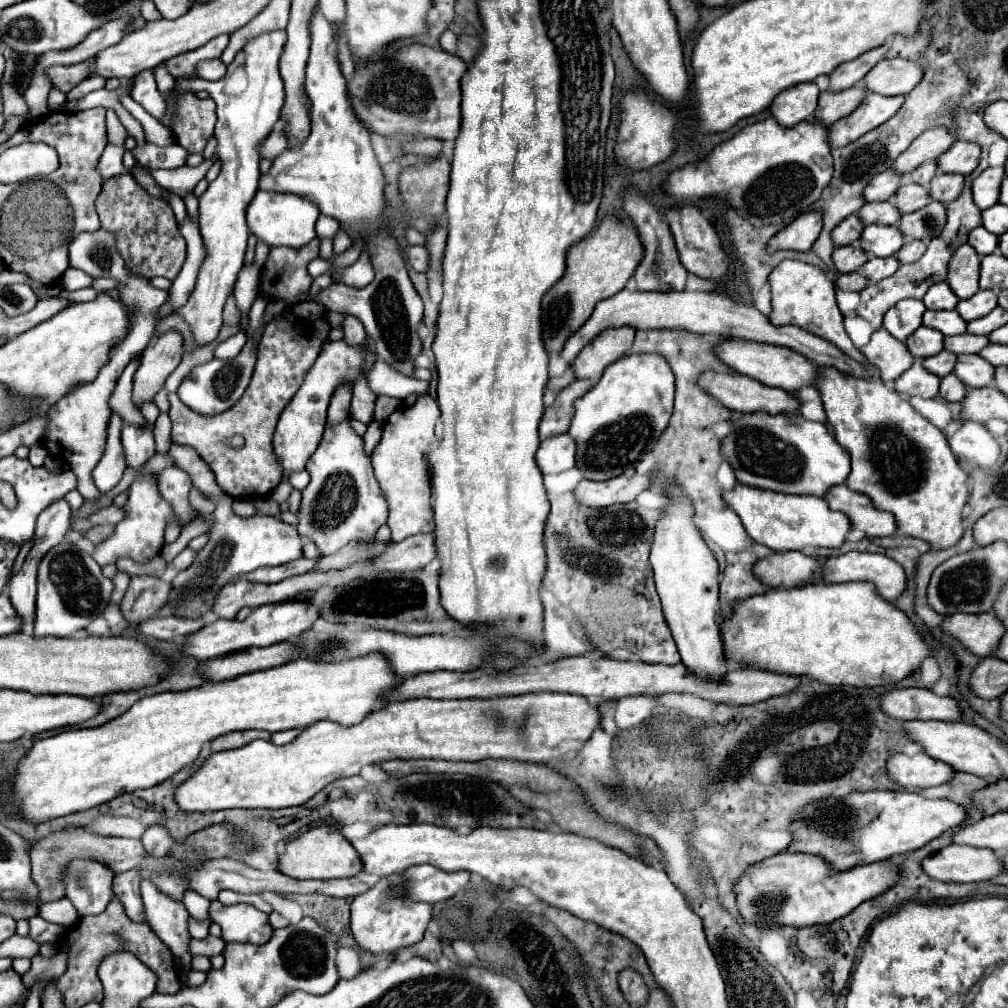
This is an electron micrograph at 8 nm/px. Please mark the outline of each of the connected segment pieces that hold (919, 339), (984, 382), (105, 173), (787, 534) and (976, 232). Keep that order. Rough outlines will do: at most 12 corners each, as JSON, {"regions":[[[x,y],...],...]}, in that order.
{"regions":[[[919,327],[905,345],[915,357],[941,353],[943,335]],[[959,355],[953,373],[969,389],[991,385],[995,367]],[[107,145],[97,173],[111,179],[129,173],[123,165],[124,146]],[[735,483],[723,501],[771,551],[841,547],[849,519],[815,495]],[[985,227],[969,233],[967,241],[981,257],[997,249],[997,235]]]}

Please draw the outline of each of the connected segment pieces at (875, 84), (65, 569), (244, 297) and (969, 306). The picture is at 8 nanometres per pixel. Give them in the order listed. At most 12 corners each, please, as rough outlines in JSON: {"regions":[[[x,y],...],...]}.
{"regions":[[[883,59],[863,85],[879,95],[907,95],[921,81],[921,67]],[[65,541],[41,559],[37,637],[71,637],[113,581]],[[244,265],[233,289],[243,319],[249,327],[249,309],[257,299],[260,269]],[[977,291],[957,303],[967,323],[997,307],[997,293]]]}

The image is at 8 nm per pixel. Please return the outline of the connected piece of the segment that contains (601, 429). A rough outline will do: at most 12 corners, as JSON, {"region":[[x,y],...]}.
{"region":[[627,355],[573,405],[583,477],[611,479],[669,423],[673,371]]}

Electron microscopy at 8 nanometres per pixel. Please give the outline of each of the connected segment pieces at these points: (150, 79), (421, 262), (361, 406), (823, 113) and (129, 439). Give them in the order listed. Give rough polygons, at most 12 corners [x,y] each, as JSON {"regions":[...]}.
{"regions":[[[141,71],[131,97],[157,121],[165,117],[165,99],[153,71]],[[407,247],[407,261],[415,271],[427,271],[425,247]],[[361,377],[353,387],[351,417],[373,419],[375,395]],[[863,85],[819,95],[815,121],[823,127],[849,115],[865,97]],[[123,425],[127,465],[137,471],[155,455],[149,429]]]}

